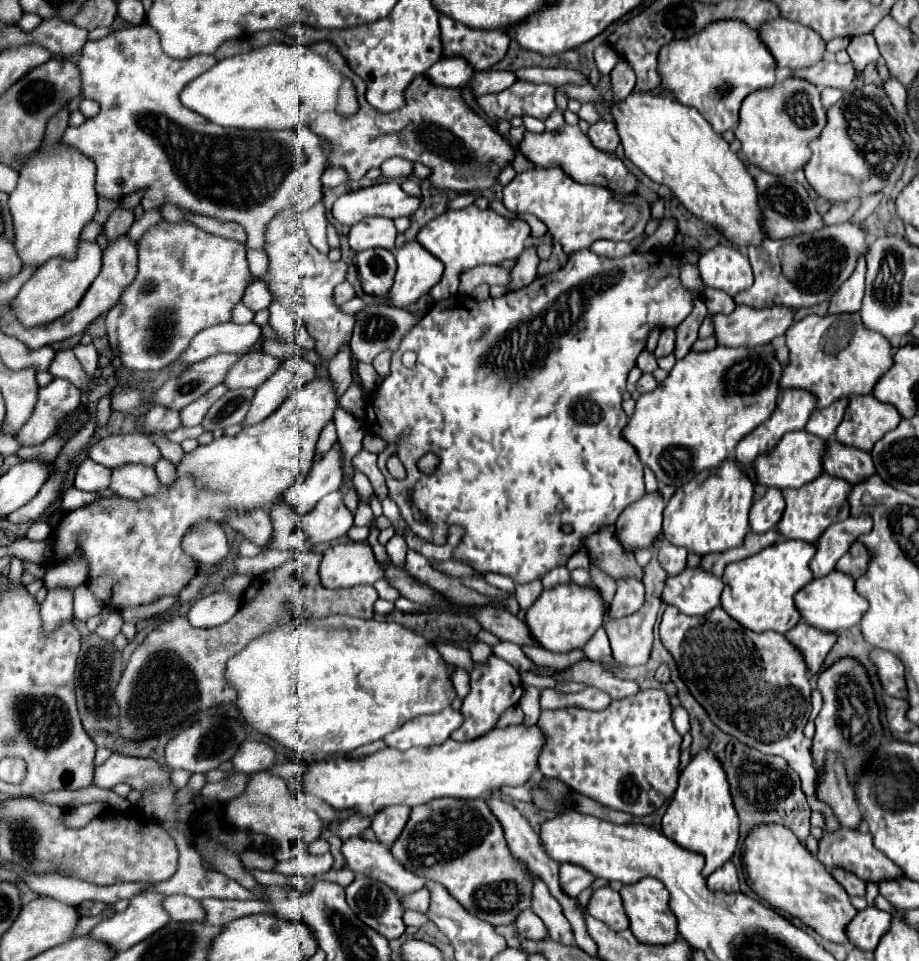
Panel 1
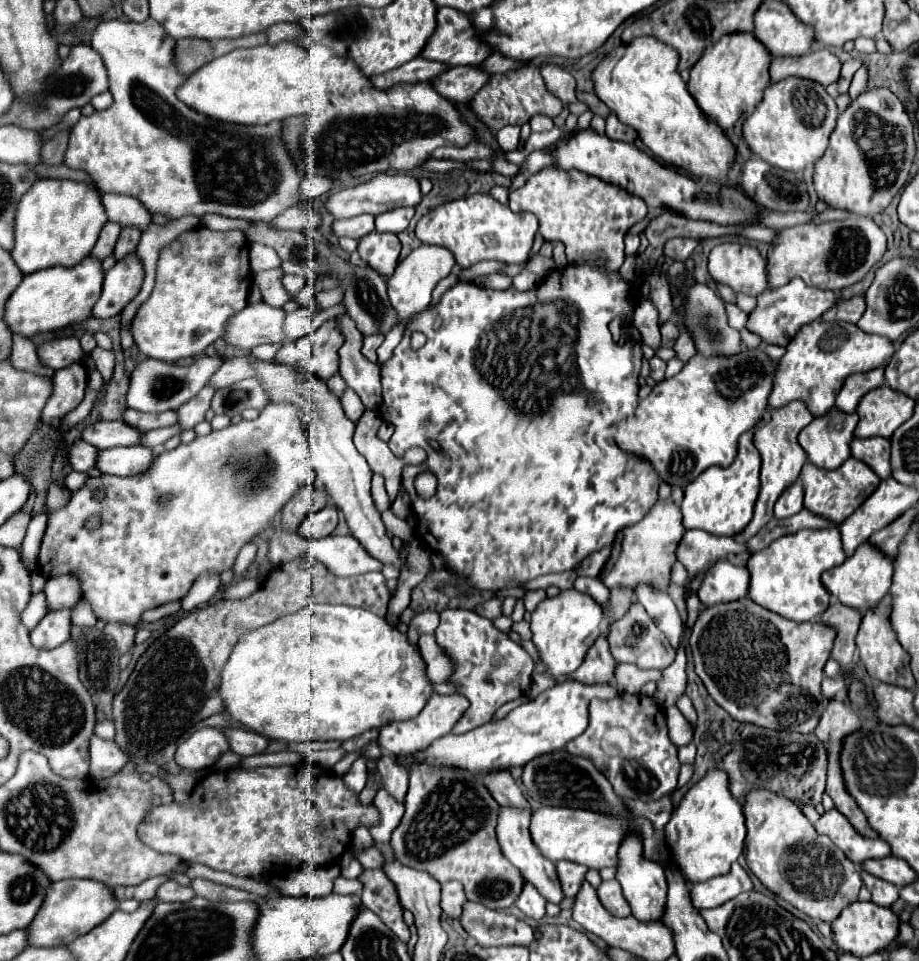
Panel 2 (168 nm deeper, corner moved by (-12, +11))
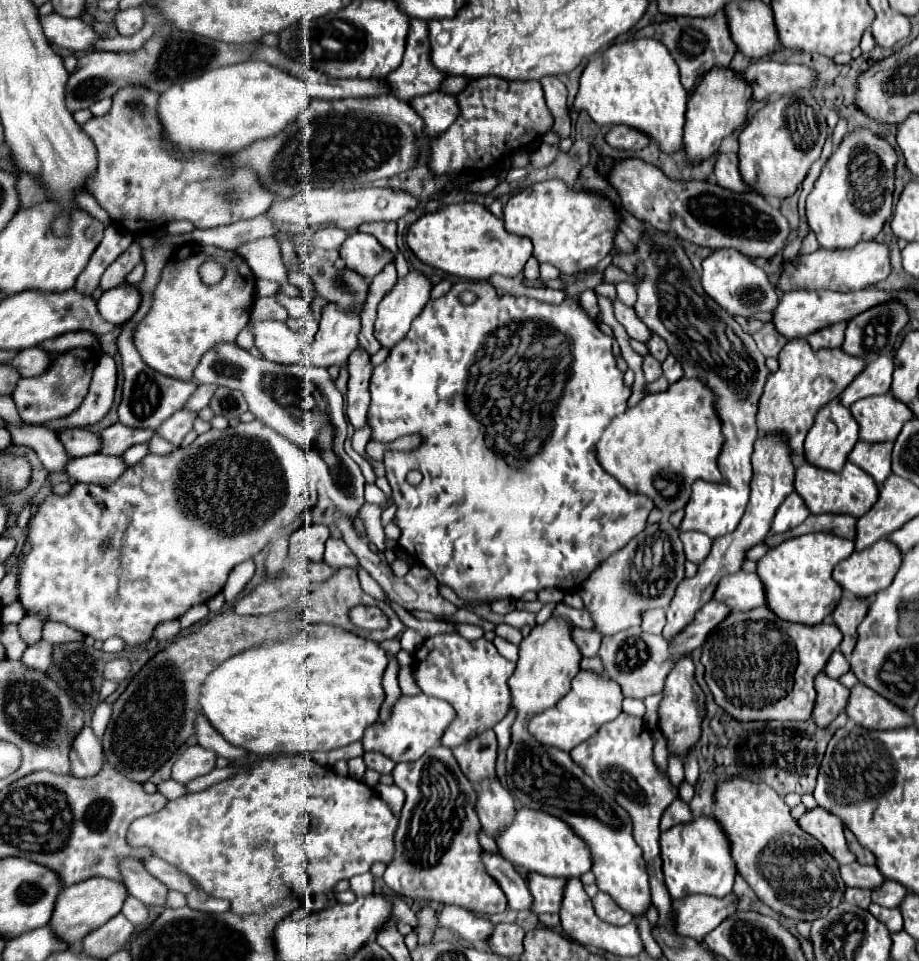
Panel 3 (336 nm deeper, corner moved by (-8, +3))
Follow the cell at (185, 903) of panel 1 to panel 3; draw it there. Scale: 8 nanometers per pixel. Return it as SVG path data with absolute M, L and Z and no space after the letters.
M124 859L124 863L120 863L120 869L124 871L124 885L132 897L140 899L144 905L166 905L168 887L152 877L142 867L142 863L132 863L132 859Z

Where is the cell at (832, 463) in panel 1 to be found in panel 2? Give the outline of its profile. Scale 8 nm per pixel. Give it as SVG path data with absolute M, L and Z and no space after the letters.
M856 437L852 441L852 457L864 461L880 479L888 479L892 475L890 469L890 439L884 437Z

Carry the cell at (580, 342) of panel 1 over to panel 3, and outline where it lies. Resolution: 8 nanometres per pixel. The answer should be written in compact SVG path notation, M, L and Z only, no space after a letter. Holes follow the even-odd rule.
M460 281L456 283L446 295L438 299L430 299L422 313L412 321L412 327L408 335L396 343L388 355L388 359L374 367L372 379L370 379L370 395L372 395L372 407L368 413L368 423L372 427L372 439L390 443L402 435L420 433L424 437L424 443L414 453L398 453L398 451L386 451L384 463L386 463L386 477L392 487L394 503L398 505L396 521L402 529L398 545L404 547L404 551L418 559L422 565L426 565L436 579L454 589L454 593L462 599L506 599L514 597L518 599L526 591L540 591L548 587L556 587L562 591L574 591L604 559L608 559L614 551L622 549L630 539L634 539L638 533L646 529L648 513L652 511L654 503L648 495L628 491L620 485L618 479L614 479L610 473L604 471L596 457L596 443L608 423L626 411L626 403L630 397L630 387L624 385L624 375L616 367L616 359L612 353L613 339L602 333L596 319L592 319L586 309L576 299L564 299L560 305L552 305L546 301L538 301L532 297L512 297L512 295L496 295L496 291L486 281ZM464 291L472 291L476 295L476 301L470 305L464 305L460 295ZM576 361L576 363L574 363ZM480 417L486 419L488 425L480 421ZM490 423L510 423L510 433L540 433L540 447L534 455L524 455L524 447L518 447L514 457L508 457L506 453L498 451L494 445L488 445L488 427ZM526 427L526 429L524 429ZM418 469L424 479L420 485L408 485L406 478L408 471Z

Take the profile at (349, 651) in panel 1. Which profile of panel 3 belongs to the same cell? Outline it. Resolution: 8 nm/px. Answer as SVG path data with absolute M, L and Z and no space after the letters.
M312 623L312 625L306 627L306 631L294 633L290 639L266 641L262 645L256 645L256 647L250 647L250 649L242 651L240 655L234 655L234 657L226 659L204 681L204 687L202 687L202 693L200 693L200 705L202 705L202 713L224 735L224 739L228 739L232 745L248 749L250 753L256 753L256 755L284 755L284 753L294 755L294 753L330 751L330 749L344 747L344 745L350 745L354 741L360 741L366 727L370 727L378 719L378 711L380 711L380 707L386 699L386 693L384 693L384 687L382 687L382 677L384 677L386 665L388 665L388 657L386 657L386 651L380 647L380 643L364 639L364 637L352 633L352 631L342 629L342 627L334 627L334 625L326 625L326 623Z

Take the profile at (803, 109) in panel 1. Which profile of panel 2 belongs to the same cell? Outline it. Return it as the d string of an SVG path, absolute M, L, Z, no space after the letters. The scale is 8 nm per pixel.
M790 77L772 83L764 91L764 99L752 115L746 117L742 133L754 155L784 171L804 171L808 163L820 159L828 147L828 137L836 127L838 109L834 99L820 83Z

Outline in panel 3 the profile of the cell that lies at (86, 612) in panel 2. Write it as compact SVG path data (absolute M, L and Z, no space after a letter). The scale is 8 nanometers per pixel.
M48 621L44 627L44 633L42 633L42 639L56 645L56 643L68 643L68 641L84 641L84 635L64 623Z

